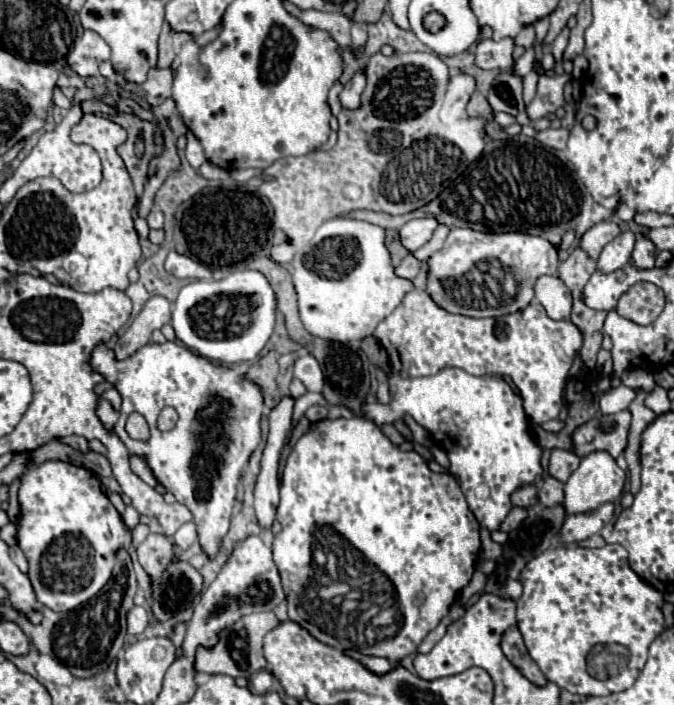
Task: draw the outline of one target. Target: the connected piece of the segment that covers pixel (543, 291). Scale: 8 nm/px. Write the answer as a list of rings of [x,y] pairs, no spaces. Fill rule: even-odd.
[[[542,275],[534,285],[536,299],[544,305],[550,319],[568,319],[572,309],[570,289],[556,275]]]

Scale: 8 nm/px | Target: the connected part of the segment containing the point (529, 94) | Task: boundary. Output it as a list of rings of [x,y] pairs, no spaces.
[[[532,71],[523,78],[523,99],[526,105],[528,105],[532,99],[534,99],[538,83],[538,75]]]

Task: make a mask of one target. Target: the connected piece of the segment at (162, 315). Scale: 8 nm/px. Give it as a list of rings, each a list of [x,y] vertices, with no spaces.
[[[152,297],[146,301],[140,315],[126,329],[126,333],[118,339],[114,353],[118,361],[132,357],[140,347],[150,343],[150,335],[154,329],[170,323],[170,301],[164,297]]]

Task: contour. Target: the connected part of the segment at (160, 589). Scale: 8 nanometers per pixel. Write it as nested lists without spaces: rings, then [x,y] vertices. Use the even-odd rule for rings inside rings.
[[[150,533],[146,537],[146,541],[138,545],[138,561],[152,579],[152,613],[158,621],[168,621],[168,619],[176,617],[182,609],[188,609],[192,605],[192,599],[198,593],[202,593],[202,589],[204,589],[202,573],[186,561],[176,561],[172,543],[160,533]],[[176,571],[184,571],[184,577],[182,577],[182,573],[180,573],[180,577],[176,577],[178,575]]]

